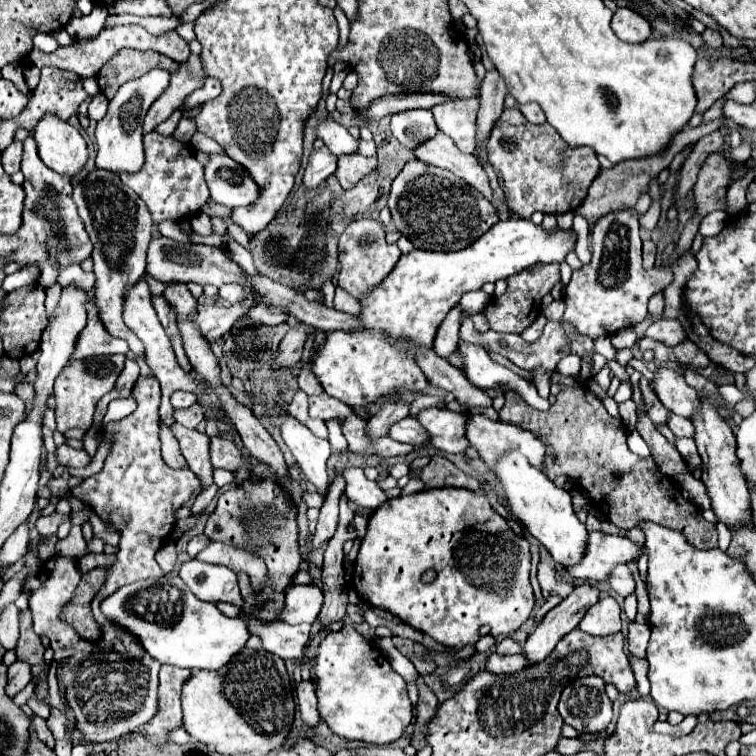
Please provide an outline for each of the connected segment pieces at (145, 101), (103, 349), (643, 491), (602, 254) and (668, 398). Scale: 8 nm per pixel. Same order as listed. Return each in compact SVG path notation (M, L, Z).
M152 69L144 73L140 79L128 81L120 85L118 93L108 105L108 113L102 121L96 123L96 167L108 171L138 171L144 163L144 147L142 147L142 121L146 117L146 109L168 89L170 73L164 69Z
M88 297L86 301L86 311L88 311L88 323L78 335L78 341L74 345L72 359L86 359L86 357L96 357L96 355L128 355L128 345L122 339L110 337L106 329L102 329L102 321L98 321L98 309L94 309L94 299Z
M562 385L560 393L556 395L554 407L544 413L532 409L522 397L514 395L512 391L506 391L504 397L506 403L500 411L500 421L514 423L546 439L544 473L552 481L564 475L584 487L594 505L598 505L600 511L608 513L606 519L610 523L620 529L632 529L638 521L646 519L668 529L678 529L680 533L684 533L690 545L696 545L696 549L718 547L716 525L708 523L702 513L698 515L696 505L680 495L680 487L672 487L672 481L666 475L658 473L658 465L654 465L652 457L642 459L628 449L622 419L612 417L602 401L586 385Z
M622 209L618 213L608 213L606 217L600 217L596 225L592 227L592 261L590 265L578 269L572 273L570 283L564 289L564 303L566 313L562 321L570 321L578 333L588 335L590 339L612 335L614 331L620 331L624 327L632 327L638 321L646 317L646 305L648 299L660 291L666 289L674 280L670 268L652 268L650 271L642 269L642 249L640 249L640 233L638 233L638 213L636 209Z
M658 367L654 373L654 391L664 407L676 415L688 417L698 405L698 391L690 387L684 377L670 367Z

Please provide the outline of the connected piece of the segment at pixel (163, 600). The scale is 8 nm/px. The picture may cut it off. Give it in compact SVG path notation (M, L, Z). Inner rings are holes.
M164 575L162 579L146 579L136 581L130 585L124 585L110 597L106 597L100 605L102 613L108 617L110 623L130 631L142 645L150 657L156 657L158 663L168 663L174 667L186 667L192 671L216 671L224 663L230 661L232 655L236 655L244 643L248 641L250 633L246 629L246 623L240 617L224 617L214 603L204 603L194 597L194 593L184 585L184 581L178 575Z

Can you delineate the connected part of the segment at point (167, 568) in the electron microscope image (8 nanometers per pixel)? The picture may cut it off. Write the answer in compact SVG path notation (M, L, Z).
M172 541L165 542L155 555L157 562L160 562L160 567L164 573L170 573L174 563L176 563L176 549Z

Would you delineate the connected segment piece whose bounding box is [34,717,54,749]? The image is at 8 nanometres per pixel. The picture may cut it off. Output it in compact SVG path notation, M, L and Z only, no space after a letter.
M34 717L34 727L36 727L36 735L42 743L46 743L46 747L54 749L54 737L52 737L52 731L46 727L46 721L40 719L40 717Z

